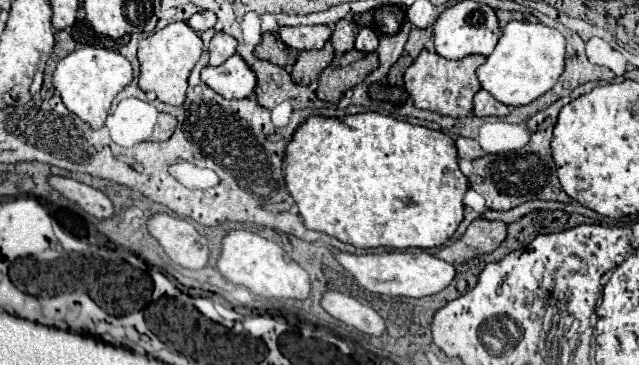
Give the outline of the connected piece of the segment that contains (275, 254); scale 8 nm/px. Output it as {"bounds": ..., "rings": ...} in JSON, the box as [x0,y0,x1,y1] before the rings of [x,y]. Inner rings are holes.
{"bounds":[217,230,311,300],"rings":[[[233,230],[223,238],[223,250],[217,260],[217,268],[229,282],[245,286],[263,298],[307,300],[311,296],[309,274],[297,262],[293,262],[279,244],[249,230]]]}

